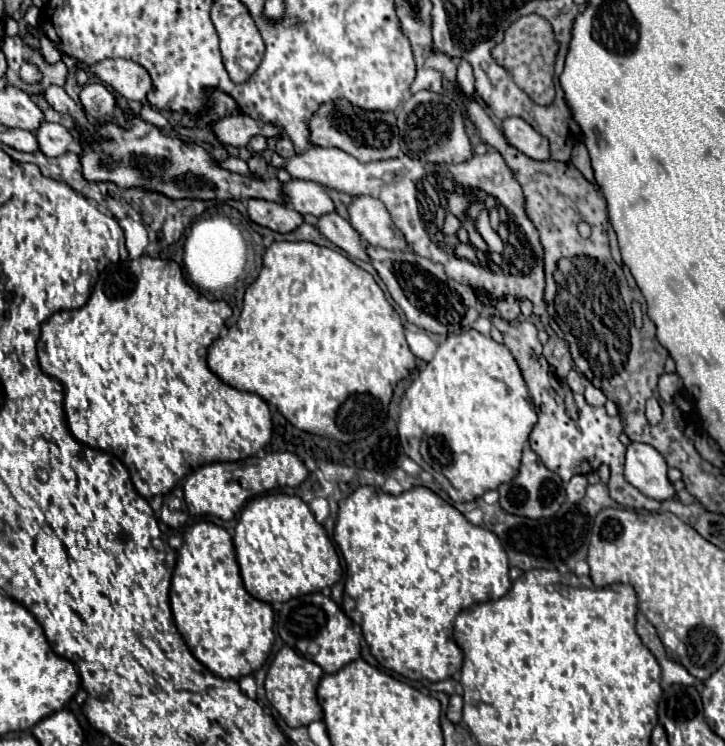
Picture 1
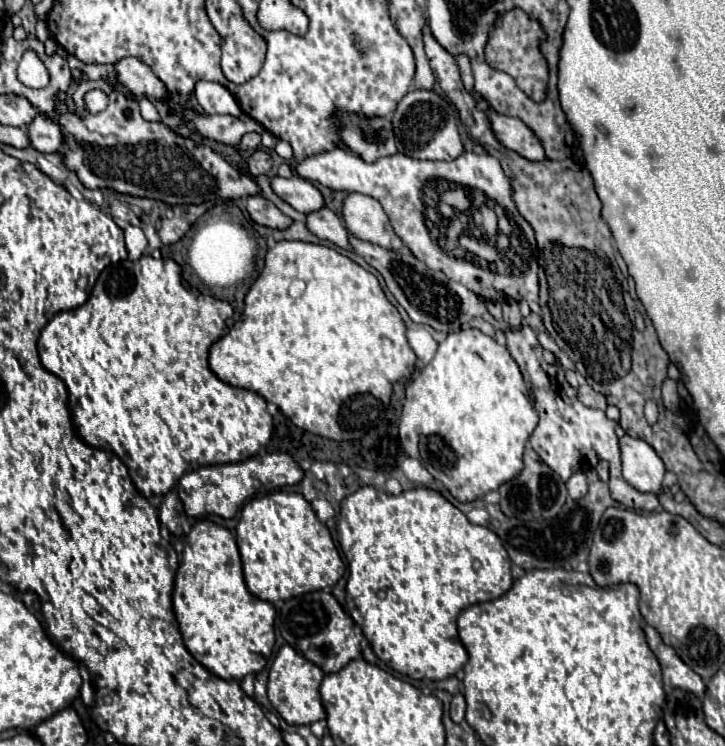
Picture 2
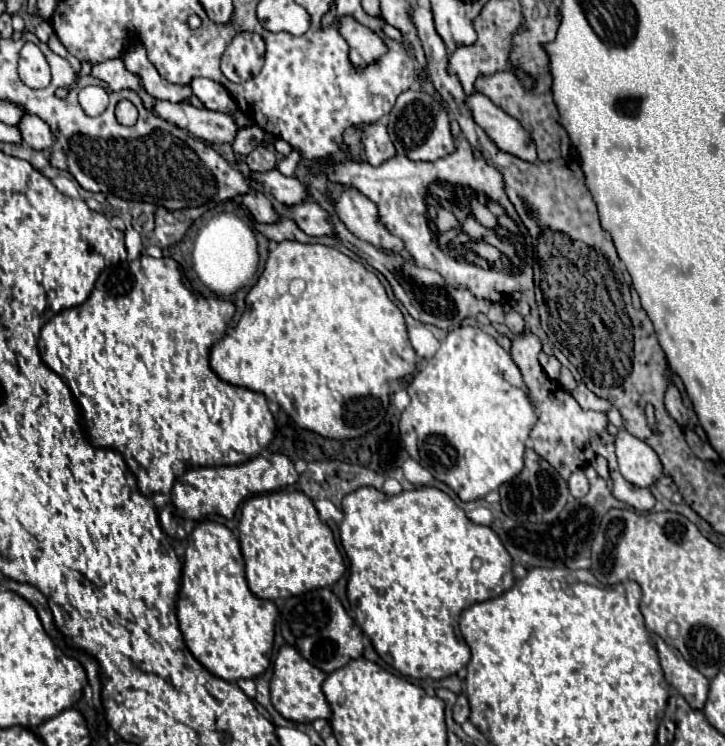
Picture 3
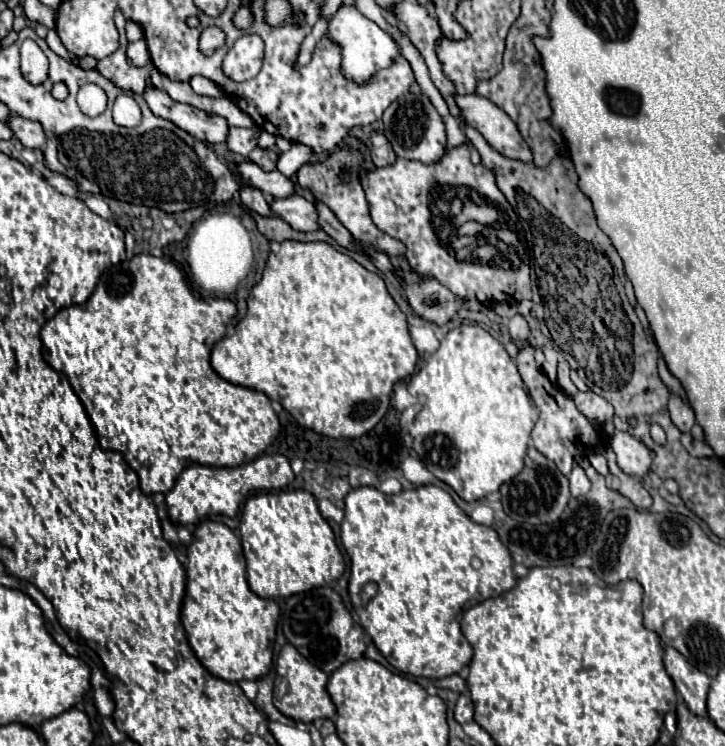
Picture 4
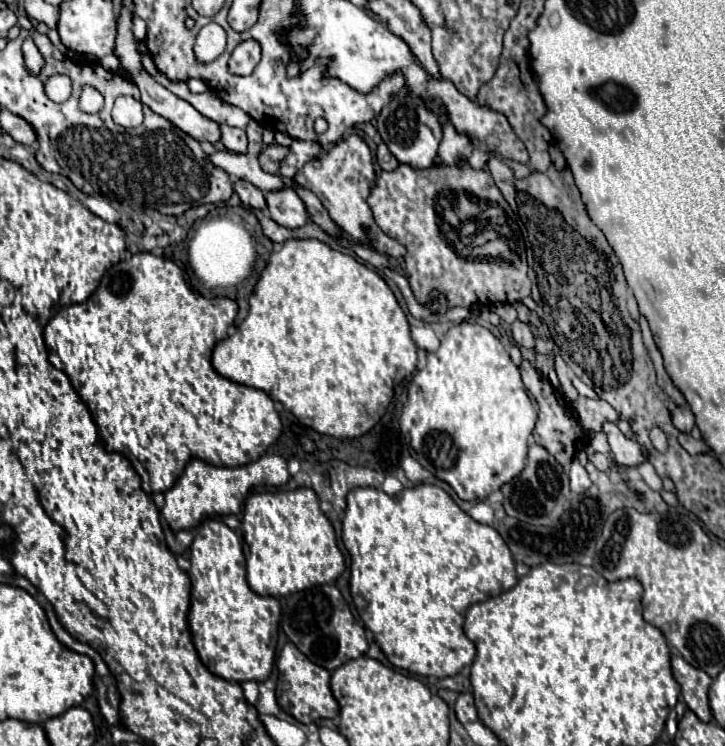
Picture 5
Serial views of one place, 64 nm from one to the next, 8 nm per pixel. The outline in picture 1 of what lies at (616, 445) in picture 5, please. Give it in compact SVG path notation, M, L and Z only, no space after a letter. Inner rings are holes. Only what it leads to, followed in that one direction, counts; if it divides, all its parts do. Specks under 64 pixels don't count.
M630 442L626 446L626 480L638 488L644 496L656 500L674 498L674 488L666 478L666 462L658 450L642 442Z

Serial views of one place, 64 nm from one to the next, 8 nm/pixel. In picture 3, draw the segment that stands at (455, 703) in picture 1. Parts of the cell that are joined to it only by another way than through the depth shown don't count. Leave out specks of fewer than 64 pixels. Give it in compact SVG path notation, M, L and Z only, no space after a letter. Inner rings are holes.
M460 694L458 700L456 700L456 704L454 704L454 720L456 720L458 724L464 724L464 722L468 720L468 716L470 716L468 698L466 698L464 694Z

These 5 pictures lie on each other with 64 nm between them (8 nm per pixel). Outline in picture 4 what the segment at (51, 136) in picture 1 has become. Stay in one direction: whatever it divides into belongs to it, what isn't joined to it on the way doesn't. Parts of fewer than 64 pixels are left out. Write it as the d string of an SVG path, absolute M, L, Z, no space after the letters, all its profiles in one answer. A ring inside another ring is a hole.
M10 114L6 124L26 148L42 148L44 146L44 130L40 130L38 122L32 122L32 120L20 118L16 114Z

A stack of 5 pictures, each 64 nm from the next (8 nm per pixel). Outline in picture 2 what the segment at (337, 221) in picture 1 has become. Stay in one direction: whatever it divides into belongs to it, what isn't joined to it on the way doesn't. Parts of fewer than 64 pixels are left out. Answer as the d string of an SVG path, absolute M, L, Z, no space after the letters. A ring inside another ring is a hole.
M320 208L316 212L306 214L306 228L318 236L320 240L330 240L336 246L342 246L346 250L352 250L348 246L348 230L342 224L342 220L328 208Z

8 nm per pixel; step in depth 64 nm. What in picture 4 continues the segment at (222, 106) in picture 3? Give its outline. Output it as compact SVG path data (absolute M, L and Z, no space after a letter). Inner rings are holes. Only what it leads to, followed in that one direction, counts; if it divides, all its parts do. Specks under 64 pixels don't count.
M194 76L194 78L190 80L190 86L192 86L192 90L194 90L196 94L202 94L202 96L224 96L222 90L220 90L212 80L208 80L208 78L204 78L204 76Z

